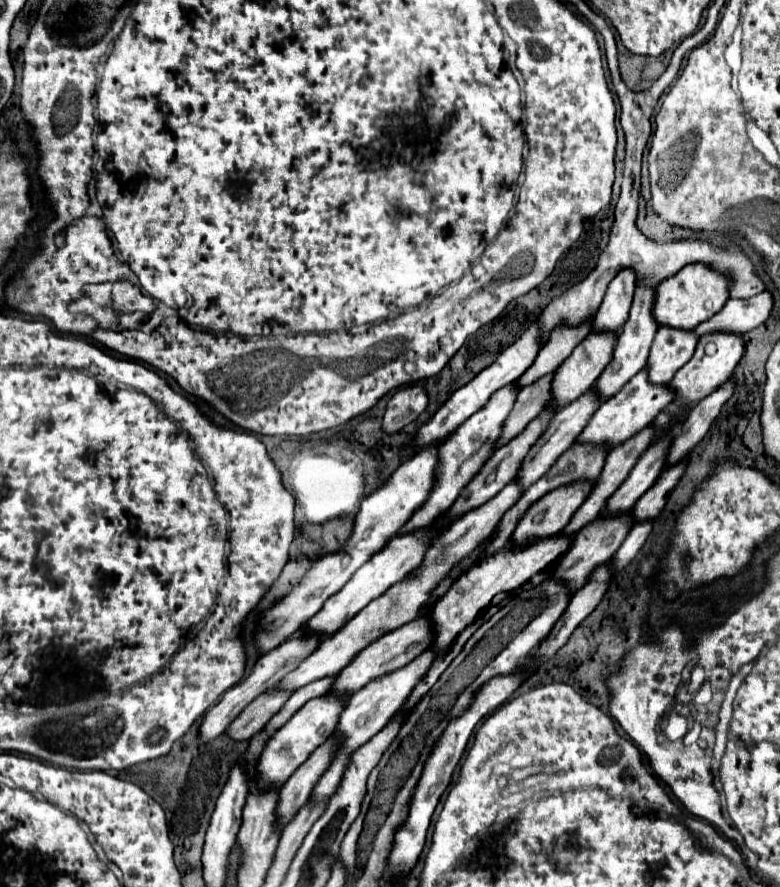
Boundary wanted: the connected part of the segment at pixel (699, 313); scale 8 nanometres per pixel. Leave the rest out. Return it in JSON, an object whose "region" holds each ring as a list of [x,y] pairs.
{"region":[[[702,262],[686,264],[672,278],[666,278],[664,282],[658,284],[654,318],[658,324],[694,330],[700,322],[712,318],[714,314],[718,314],[718,310],[722,310],[722,306],[730,298],[730,288],[732,288],[732,278],[724,272],[718,272],[710,264],[702,264]]]}

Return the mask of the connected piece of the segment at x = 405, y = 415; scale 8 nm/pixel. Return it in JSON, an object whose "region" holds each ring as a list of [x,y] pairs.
{"region":[[[402,386],[388,402],[382,428],[384,432],[398,432],[414,422],[428,406],[428,394],[422,386]]]}

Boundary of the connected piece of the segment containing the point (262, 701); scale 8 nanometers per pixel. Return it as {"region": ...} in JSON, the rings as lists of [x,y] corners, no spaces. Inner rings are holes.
{"region":[[[276,690],[276,692],[264,692],[258,698],[254,698],[230,724],[226,734],[234,740],[250,740],[274,714],[280,712],[280,708],[290,698],[290,690]]]}

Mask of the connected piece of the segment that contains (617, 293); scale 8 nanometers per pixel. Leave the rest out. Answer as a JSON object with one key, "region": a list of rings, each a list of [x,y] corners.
{"region":[[[620,270],[614,276],[614,280],[608,284],[604,302],[596,312],[592,330],[620,330],[624,326],[634,296],[634,284],[636,284],[634,270]]]}

